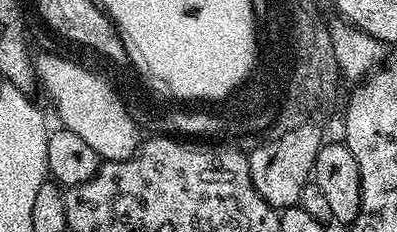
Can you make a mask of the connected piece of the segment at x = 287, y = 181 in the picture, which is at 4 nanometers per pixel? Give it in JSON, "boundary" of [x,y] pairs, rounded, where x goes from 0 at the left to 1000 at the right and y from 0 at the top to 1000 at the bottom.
{"boundary":[[[768,543],[758,560],[715,578],[715,591],[665,599],[657,621],[622,664],[642,828],[652,828],[652,845],[662,845],[662,862],[693,897],[751,884],[763,802],[781,780],[788,746],[793,672],[814,625],[814,560]]]}

